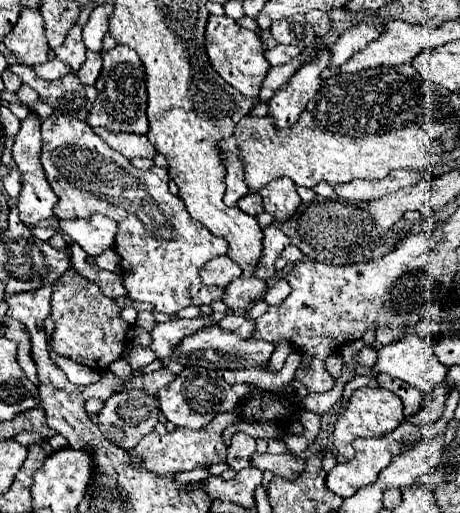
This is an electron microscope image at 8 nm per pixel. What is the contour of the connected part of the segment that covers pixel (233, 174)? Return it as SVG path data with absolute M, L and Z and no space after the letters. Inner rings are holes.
M222 153L224 165L226 165L226 195L224 203L234 207L236 201L250 193L246 181L244 181L244 161L238 157L232 157L232 153Z

